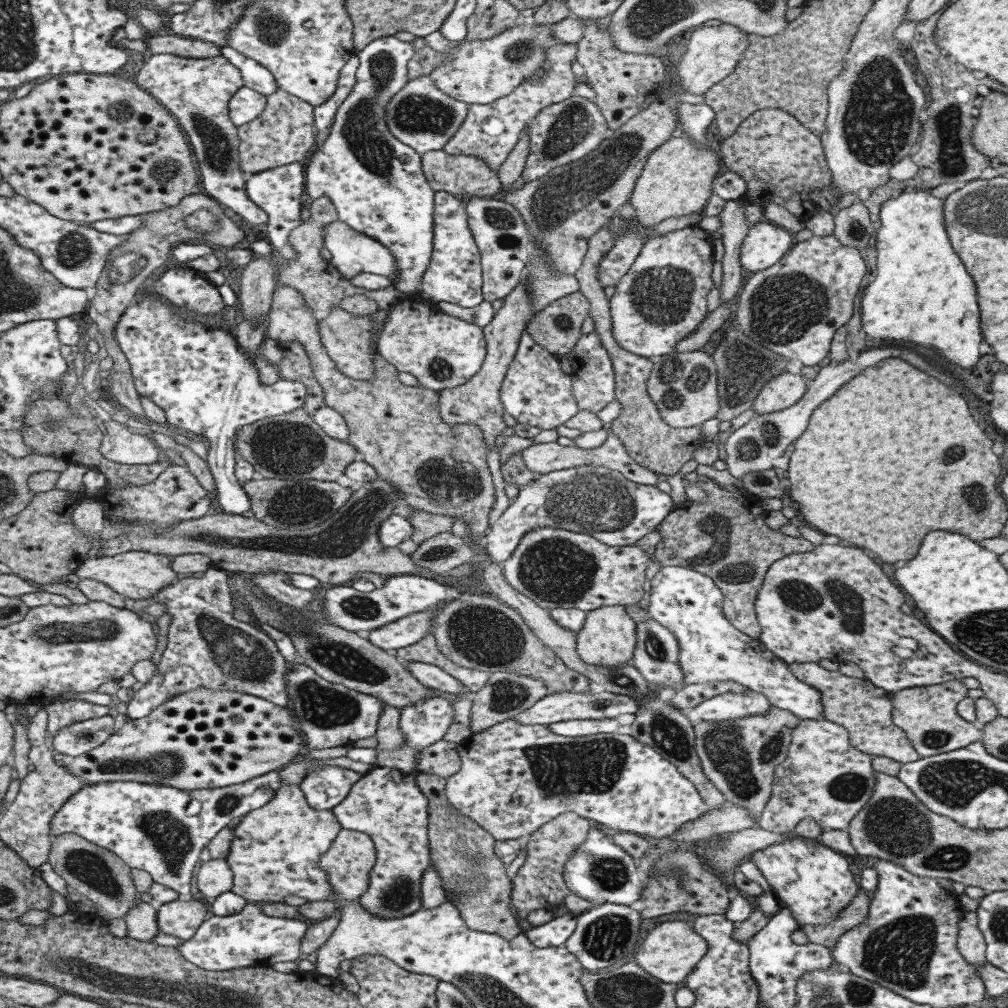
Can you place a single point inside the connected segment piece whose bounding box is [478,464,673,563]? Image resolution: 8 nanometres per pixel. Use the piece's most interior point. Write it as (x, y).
(602, 503)

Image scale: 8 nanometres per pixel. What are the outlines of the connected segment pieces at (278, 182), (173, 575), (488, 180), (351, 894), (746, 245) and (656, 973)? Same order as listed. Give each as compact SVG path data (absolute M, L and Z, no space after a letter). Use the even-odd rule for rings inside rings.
M305 161L285 164L270 170L253 173L245 182L245 195L267 215L265 234L273 252L285 260L295 260L295 252L287 245L288 234L301 223L299 211L303 208L300 196L304 191Z
M129 551L117 553L113 556L101 556L100 558L83 559L74 570L79 579L92 578L106 584L113 592L123 599L131 600L152 599L160 588L167 587L177 580L177 572L170 568L171 556L163 554Z
M441 149L428 151L420 156L420 168L434 192L442 191L451 195L468 194L473 198L493 198L500 192L497 169L489 169L489 165L477 157L447 155Z
M340 829L331 846L320 856L318 867L322 868L327 876L329 887L331 887L330 896L340 898L340 900L351 900L357 899L363 891L367 891L368 872L374 862L374 846L366 834L349 829Z
M767 220L749 227L741 241L739 265L746 275L776 264L794 244L793 234Z
M664 921L647 931L647 936L639 948L636 948L629 959L642 968L647 974L667 984L682 985L685 976L707 952L707 943L687 921Z

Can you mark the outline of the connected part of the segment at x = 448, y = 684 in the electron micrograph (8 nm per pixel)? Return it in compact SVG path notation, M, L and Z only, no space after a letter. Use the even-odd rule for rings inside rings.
M408 662L406 664L409 675L412 675L421 685L437 689L441 692L456 695L467 693L468 690L455 679L451 679L447 673L431 664L419 664L417 662Z

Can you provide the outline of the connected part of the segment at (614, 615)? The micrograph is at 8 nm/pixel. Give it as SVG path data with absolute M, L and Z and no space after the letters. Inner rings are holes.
M623 605L602 606L590 611L584 618L584 623L576 634L575 652L585 664L617 668L629 663L636 644L636 626L627 616Z

